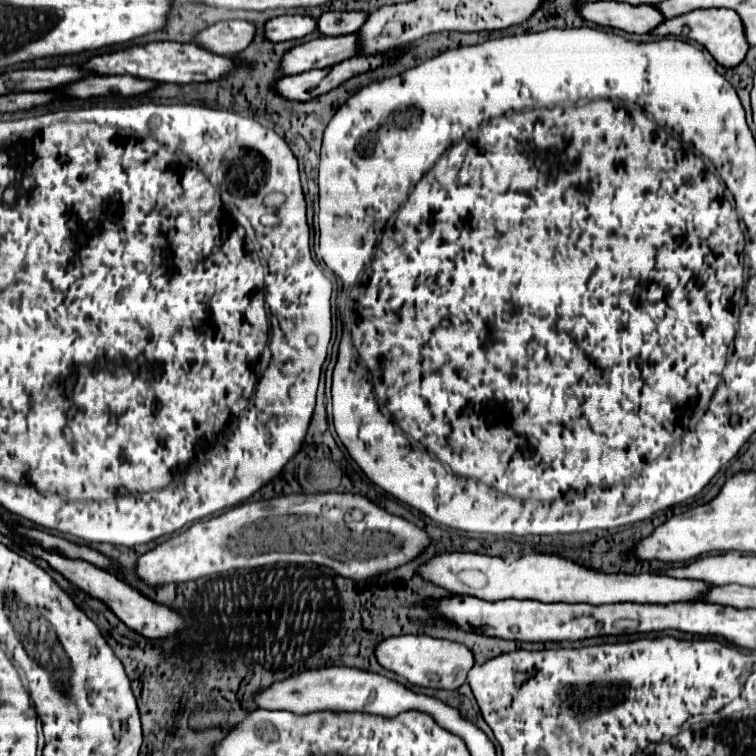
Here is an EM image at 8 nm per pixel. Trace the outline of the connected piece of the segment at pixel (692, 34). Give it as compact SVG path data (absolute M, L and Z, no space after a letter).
M698 9L698 11L692 11L692 13L686 13L686 15L678 15L678 17L670 17L666 19L660 29L652 31L654 35L674 35L674 37L680 37L684 41L696 41L700 43L702 47L706 47L710 51L710 55L722 65L722 67L736 67L744 61L750 45L746 41L746 35L744 35L744 25L742 25L742 19L736 11L732 9Z

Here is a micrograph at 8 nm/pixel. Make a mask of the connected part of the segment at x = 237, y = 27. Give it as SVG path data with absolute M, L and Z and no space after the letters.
M222 21L196 37L196 45L204 45L218 55L236 55L246 49L256 35L256 27L250 21Z

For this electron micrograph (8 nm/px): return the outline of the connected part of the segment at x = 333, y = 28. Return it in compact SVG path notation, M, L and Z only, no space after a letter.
M328 11L322 13L318 19L318 31L322 35L348 35L360 31L360 27L366 23L368 13L366 11Z

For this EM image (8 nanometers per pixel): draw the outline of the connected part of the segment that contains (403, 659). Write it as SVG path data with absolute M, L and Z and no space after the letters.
M428 635L390 637L376 647L376 657L382 667L394 671L416 687L434 687L448 691L462 687L468 671L474 667L474 653L466 645L446 639L434 639Z

